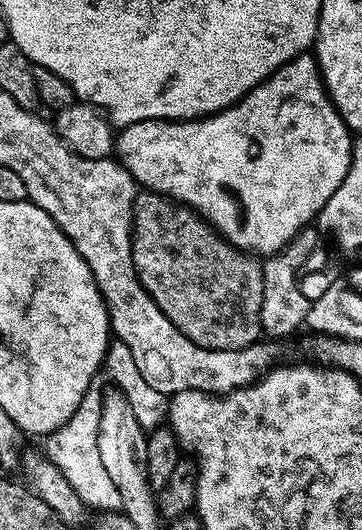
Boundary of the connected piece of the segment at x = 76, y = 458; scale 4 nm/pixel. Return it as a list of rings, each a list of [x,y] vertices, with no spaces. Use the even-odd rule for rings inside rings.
[[[94,386],[83,394],[83,402],[79,402],[79,410],[67,418],[63,426],[59,426],[48,436],[44,437],[44,455],[49,461],[62,472],[67,482],[73,484],[75,494],[79,496],[83,504],[97,510],[106,510],[110,505],[121,504],[119,495],[114,495],[113,484],[110,483],[109,476],[106,476],[102,469],[102,463],[98,461],[96,440],[94,439],[94,429],[97,428],[98,419],[98,399],[101,393],[100,387]]]

